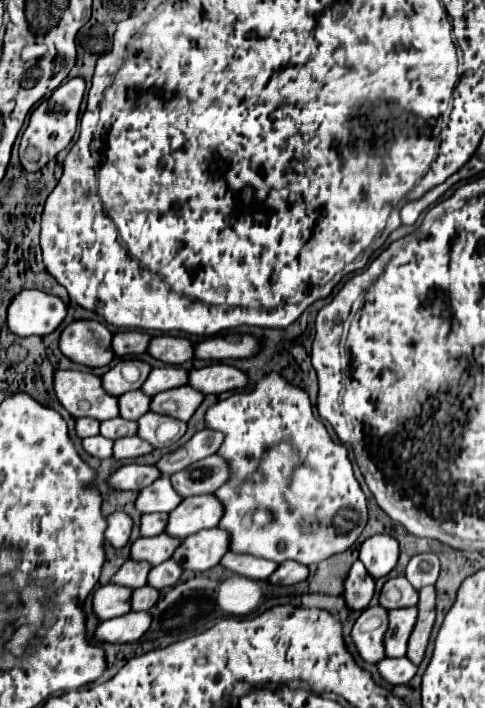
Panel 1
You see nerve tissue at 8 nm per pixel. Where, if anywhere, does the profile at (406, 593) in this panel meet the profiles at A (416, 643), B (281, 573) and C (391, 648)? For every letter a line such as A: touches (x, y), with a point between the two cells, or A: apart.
A: touches (418, 598)
B: apart
C: touches (403, 607)

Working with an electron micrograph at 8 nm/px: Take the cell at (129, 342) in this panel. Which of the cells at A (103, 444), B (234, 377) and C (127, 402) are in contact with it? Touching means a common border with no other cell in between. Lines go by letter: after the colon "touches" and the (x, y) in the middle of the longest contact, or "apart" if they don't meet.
A: apart
B: apart
C: apart

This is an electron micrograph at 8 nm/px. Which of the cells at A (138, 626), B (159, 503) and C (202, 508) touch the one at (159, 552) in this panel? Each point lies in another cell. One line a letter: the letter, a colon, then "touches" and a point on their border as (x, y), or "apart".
A: apart
B: apart
C: touches (173, 535)

